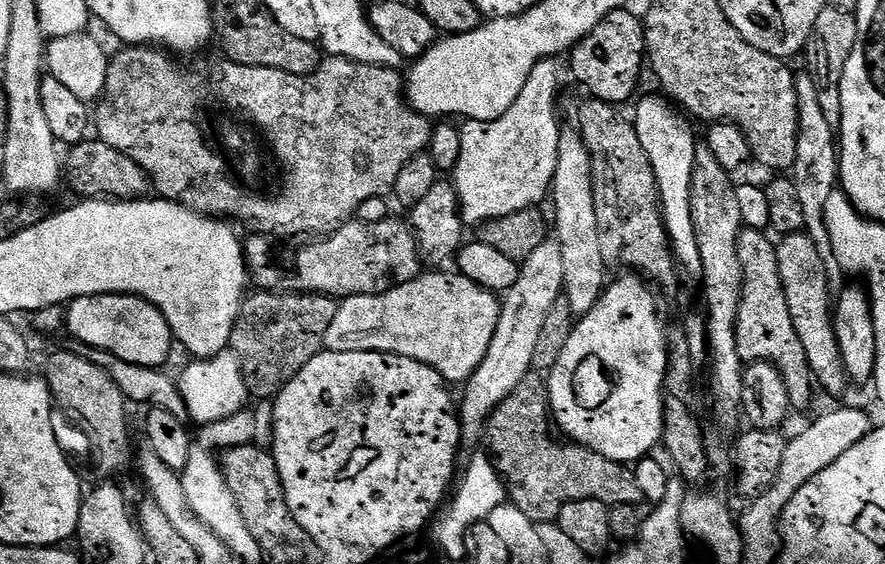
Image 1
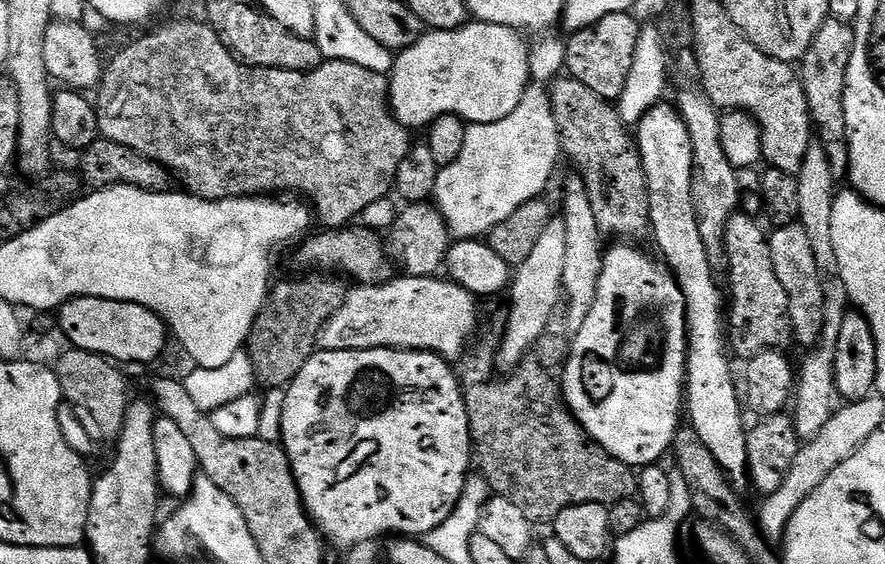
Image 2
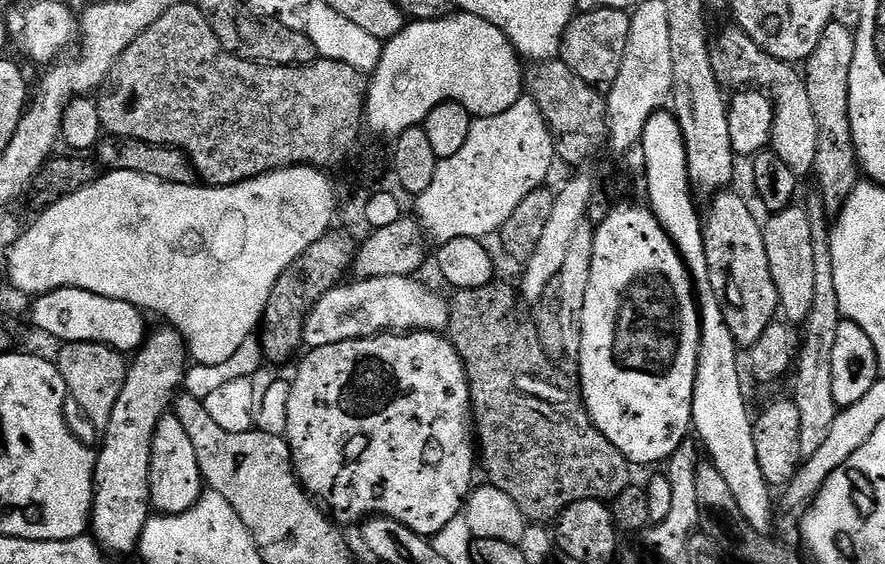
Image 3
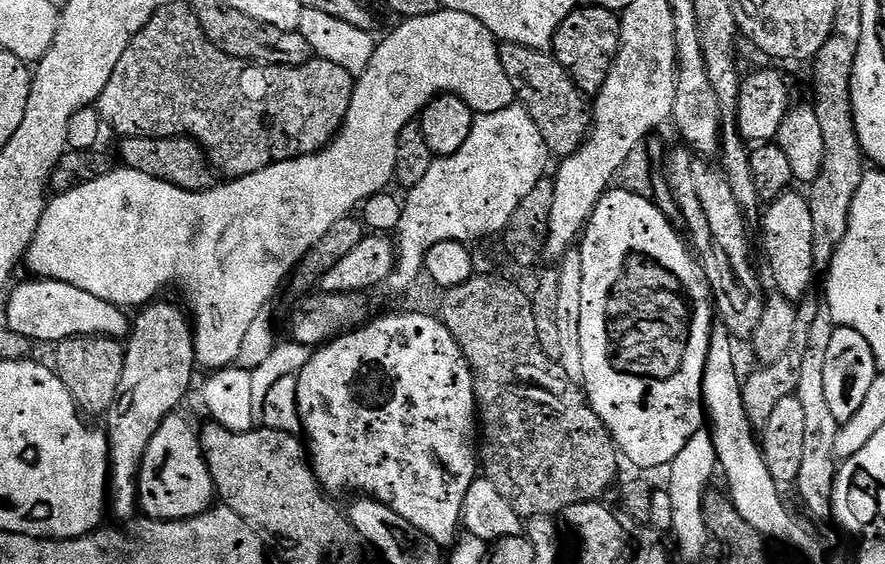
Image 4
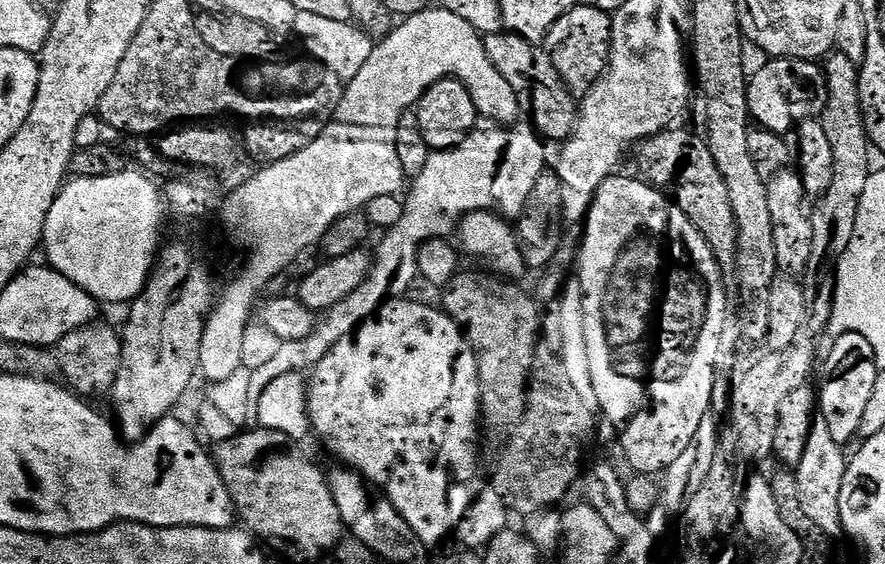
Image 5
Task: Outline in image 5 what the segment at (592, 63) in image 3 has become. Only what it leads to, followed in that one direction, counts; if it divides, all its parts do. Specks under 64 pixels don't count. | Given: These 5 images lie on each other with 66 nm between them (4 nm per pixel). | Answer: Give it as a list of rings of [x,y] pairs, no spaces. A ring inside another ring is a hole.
[[[577,3],[554,22],[546,37],[546,47],[554,62],[554,70],[558,70],[570,94],[583,98],[608,68],[608,55],[612,52],[612,16],[600,8]]]

